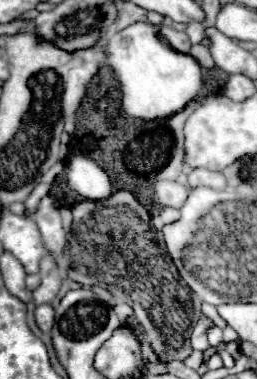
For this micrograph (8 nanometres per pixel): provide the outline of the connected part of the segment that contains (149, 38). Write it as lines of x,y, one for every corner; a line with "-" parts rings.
137,22
117,32
107,42
107,64
115,72
121,90
121,110
129,116
155,120
181,112
201,90
201,66
189,54
175,52
157,36
157,28
149,22

